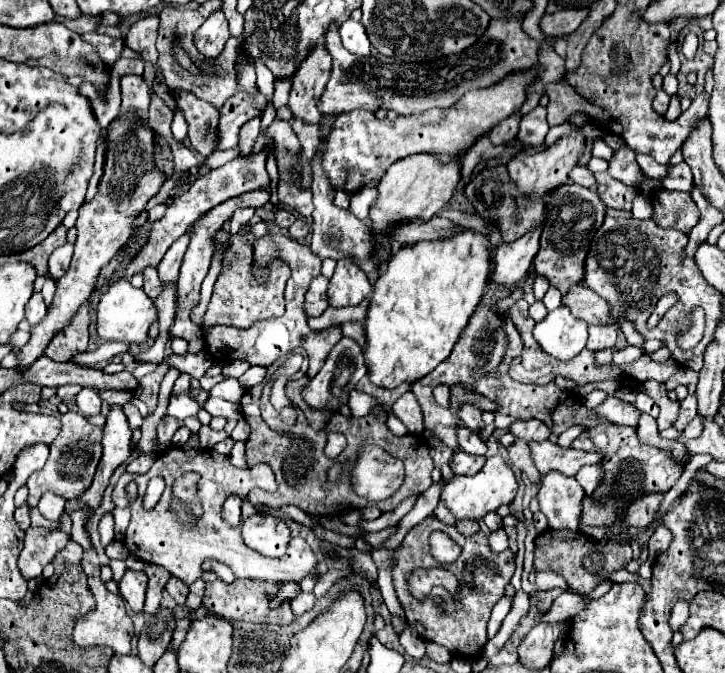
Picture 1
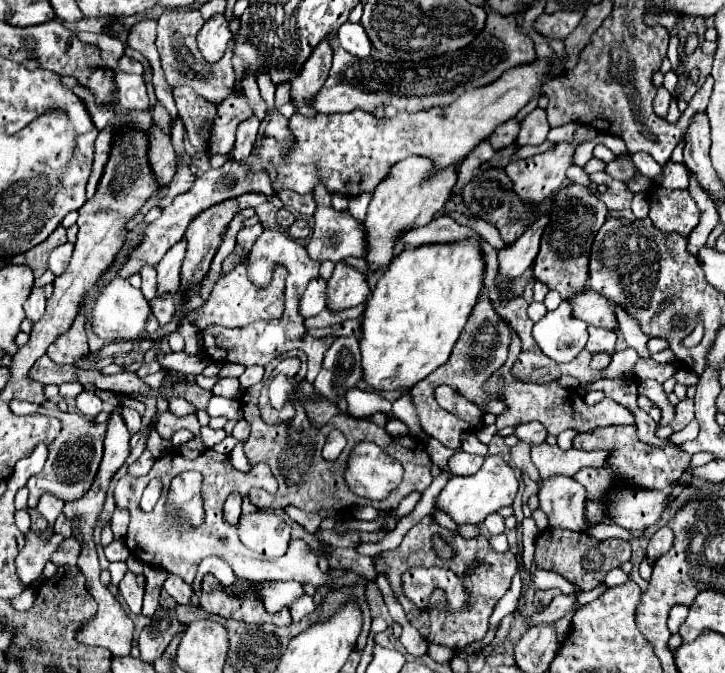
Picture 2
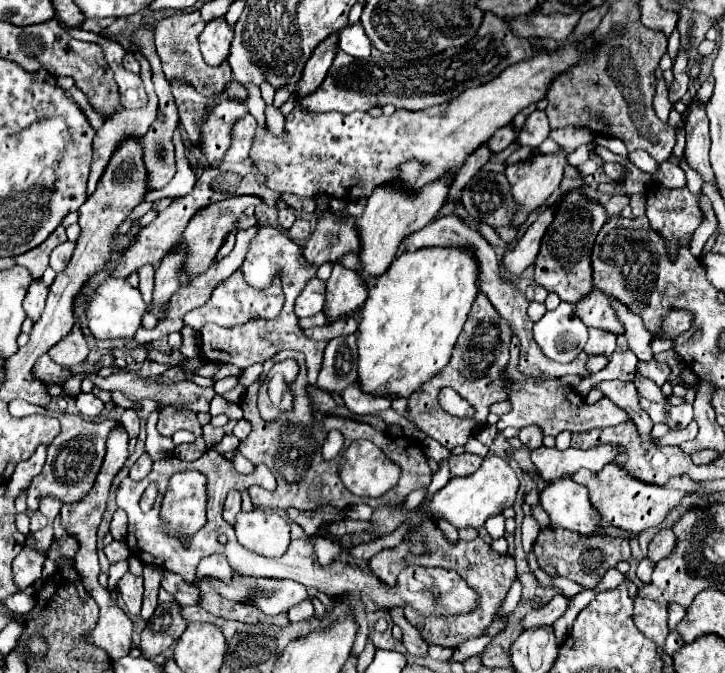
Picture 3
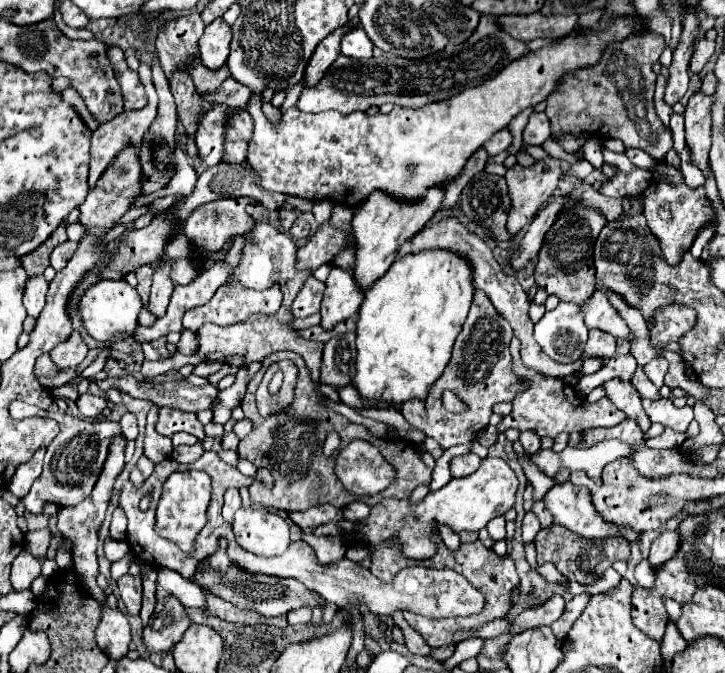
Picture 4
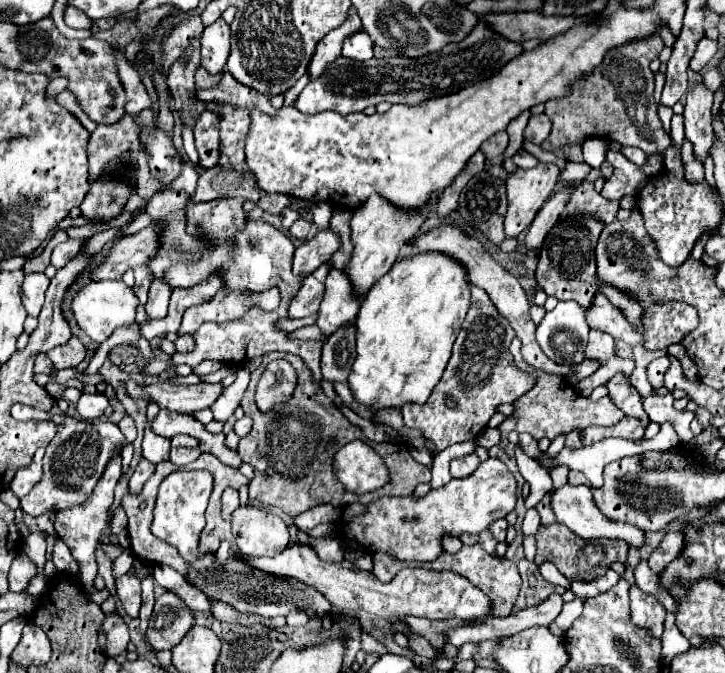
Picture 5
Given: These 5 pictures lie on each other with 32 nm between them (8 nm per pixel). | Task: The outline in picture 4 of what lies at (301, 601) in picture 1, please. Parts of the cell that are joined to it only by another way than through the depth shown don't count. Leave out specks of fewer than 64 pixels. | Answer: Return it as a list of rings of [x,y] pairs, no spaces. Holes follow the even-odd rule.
[[[310,608],[292,610],[292,612],[288,612],[288,624],[290,626],[294,626],[294,624],[308,624],[310,622],[310,616],[312,616],[312,610]]]

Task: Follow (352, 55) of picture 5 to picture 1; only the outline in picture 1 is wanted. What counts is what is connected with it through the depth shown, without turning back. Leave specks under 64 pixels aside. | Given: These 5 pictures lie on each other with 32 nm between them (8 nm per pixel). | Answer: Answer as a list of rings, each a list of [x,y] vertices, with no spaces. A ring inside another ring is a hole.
[[[346,20],[340,26],[340,38],[342,38],[342,44],[348,52],[352,52],[356,56],[368,56],[370,54],[370,40],[368,40],[364,26],[360,22]]]

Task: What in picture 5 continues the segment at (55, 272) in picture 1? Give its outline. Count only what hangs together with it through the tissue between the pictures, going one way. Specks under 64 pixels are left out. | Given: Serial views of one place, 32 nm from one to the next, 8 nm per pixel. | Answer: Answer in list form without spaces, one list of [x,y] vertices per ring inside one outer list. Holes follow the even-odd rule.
[[[68,238],[66,242],[58,244],[54,248],[54,252],[52,252],[52,266],[54,268],[64,268],[66,262],[72,260],[80,252],[80,248],[84,246],[84,242],[86,242],[86,238],[78,238],[78,240],[76,238]]]

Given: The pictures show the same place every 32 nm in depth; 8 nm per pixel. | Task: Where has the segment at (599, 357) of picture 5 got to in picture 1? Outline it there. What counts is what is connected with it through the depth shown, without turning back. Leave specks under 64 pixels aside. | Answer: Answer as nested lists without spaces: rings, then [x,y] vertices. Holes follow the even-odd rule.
[[[608,324],[608,326],[590,326],[588,328],[588,344],[586,348],[592,352],[604,350],[604,348],[614,348],[616,344],[616,332],[618,324]]]

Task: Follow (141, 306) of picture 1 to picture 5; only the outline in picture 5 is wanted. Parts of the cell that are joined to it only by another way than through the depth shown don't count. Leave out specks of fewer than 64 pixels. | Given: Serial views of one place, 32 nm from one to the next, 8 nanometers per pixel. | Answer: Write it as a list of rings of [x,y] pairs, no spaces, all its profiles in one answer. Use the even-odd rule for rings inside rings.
[[[100,280],[100,282],[90,282],[84,284],[72,298],[70,310],[78,322],[78,326],[94,340],[94,342],[104,342],[114,328],[132,324],[136,318],[136,306],[138,298],[134,296],[134,290],[126,286],[122,280]]]

